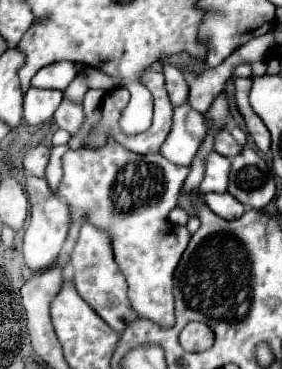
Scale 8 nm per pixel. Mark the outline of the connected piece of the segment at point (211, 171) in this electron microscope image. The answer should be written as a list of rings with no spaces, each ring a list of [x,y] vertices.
[[[212,152],[206,162],[206,174],[200,184],[200,192],[226,192],[228,188],[228,174],[230,174],[230,160]]]

